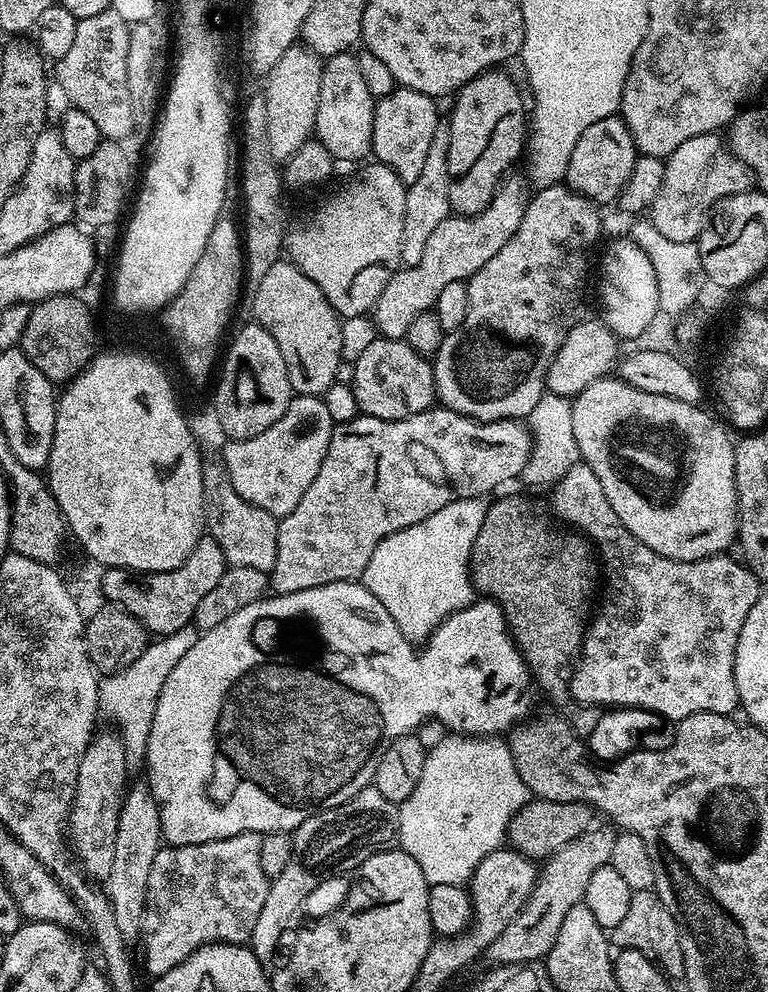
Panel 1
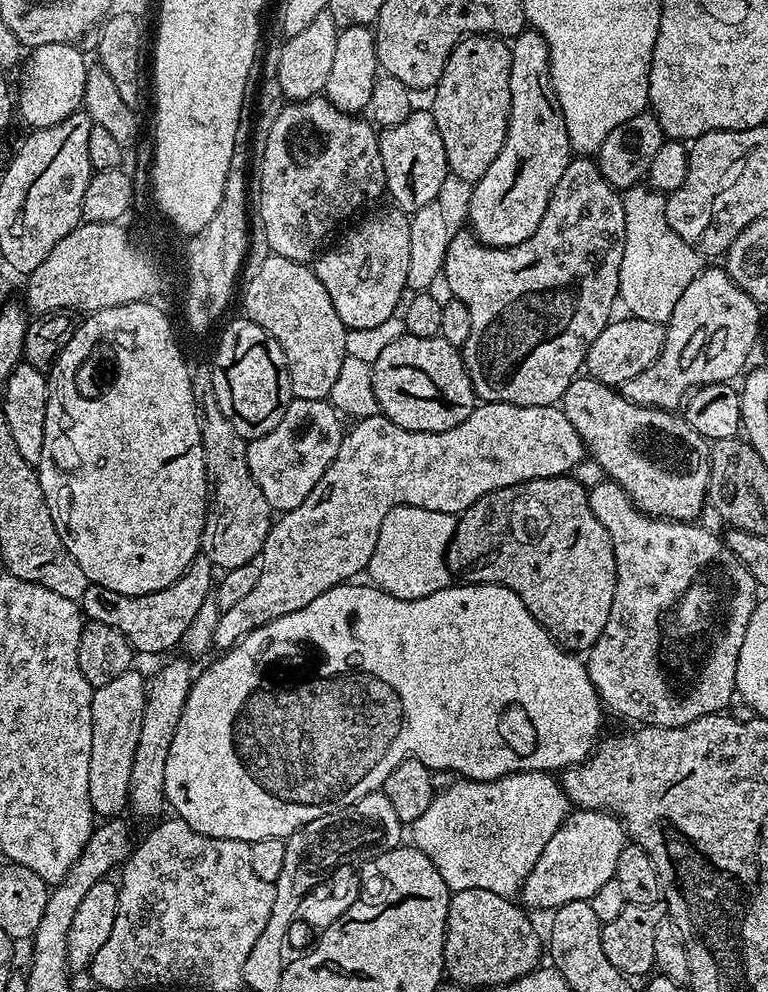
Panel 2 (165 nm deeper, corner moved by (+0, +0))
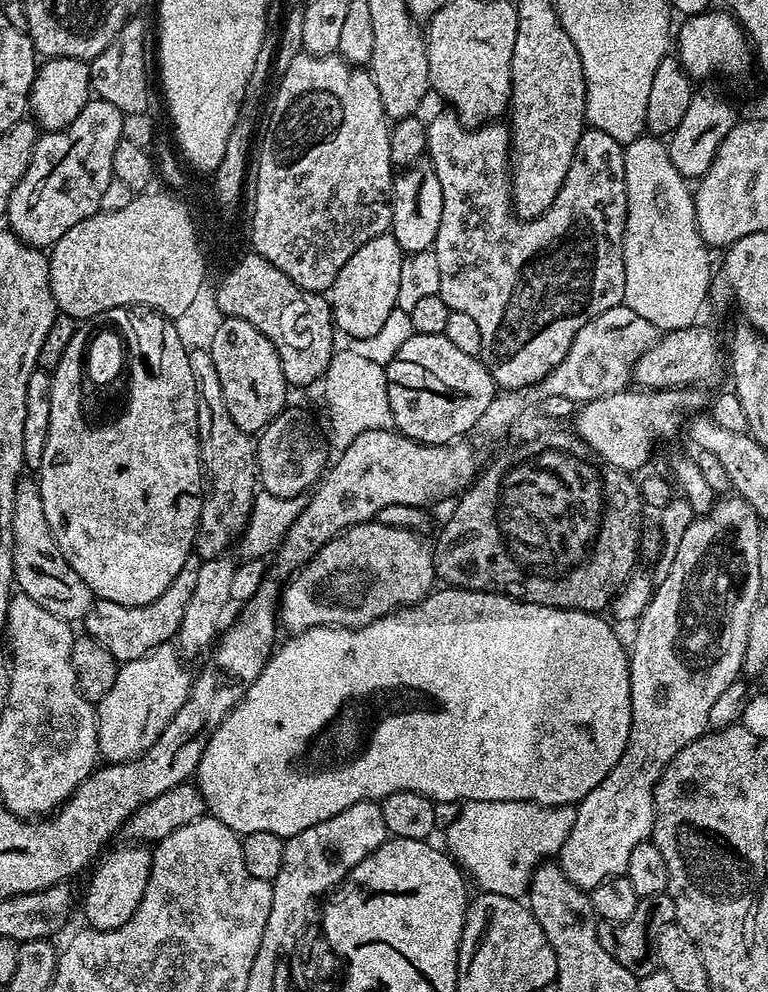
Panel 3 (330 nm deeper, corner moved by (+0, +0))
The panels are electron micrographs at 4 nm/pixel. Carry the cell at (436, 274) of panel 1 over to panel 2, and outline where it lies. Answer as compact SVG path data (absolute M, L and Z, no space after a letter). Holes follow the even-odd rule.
M535 30L519 32L511 41L510 47L512 105L506 142L502 142L498 158L490 162L490 170L486 170L486 174L482 174L482 178L471 185L472 197L468 200L468 220L472 223L470 231L481 244L489 248L509 248L521 244L534 234L534 230L538 230L538 222L542 222L542 214L546 214L546 206L554 194L554 186L558 186L558 178L566 174L566 166L574 159L570 138L566 134L566 122L562 118L562 110L558 106L558 98L552 85L550 50L542 34Z

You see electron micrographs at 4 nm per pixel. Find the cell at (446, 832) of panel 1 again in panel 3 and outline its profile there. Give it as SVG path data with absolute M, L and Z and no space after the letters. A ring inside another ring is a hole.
M470 800L461 808L464 809L453 818L452 825L448 828L447 851L466 873L467 879L473 885L477 884L477 889L516 899L521 899L527 893L533 870L560 853L566 838L570 838L570 830L576 821L575 807L570 804L549 806L536 804L532 800L514 802Z

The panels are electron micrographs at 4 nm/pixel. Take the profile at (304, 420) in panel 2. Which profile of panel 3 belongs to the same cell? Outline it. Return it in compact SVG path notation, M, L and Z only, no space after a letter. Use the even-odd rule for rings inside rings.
M285 407L259 433L255 446L259 487L279 498L303 497L323 477L330 464L329 441L304 408Z

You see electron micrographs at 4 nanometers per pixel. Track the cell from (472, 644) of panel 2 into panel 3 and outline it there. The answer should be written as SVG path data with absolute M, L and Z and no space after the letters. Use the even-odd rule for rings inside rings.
M441 587L428 593L416 604L397 608L394 612L361 628L338 628L323 624L305 632L289 635L284 645L273 651L253 684L244 688L244 697L228 713L224 721L204 740L204 753L196 767L194 783L200 789L204 807L215 818L241 837L266 830L266 834L297 836L334 814L342 814L346 806L363 800L381 801L395 792L417 792L441 805L455 800L467 802L514 802L532 800L536 804L577 805L580 799L622 758L632 729L632 703L628 677L629 653L620 645L616 632L594 612L576 612L573 608L551 608L529 604L527 600L505 596L499 592L476 592L472 588Z

